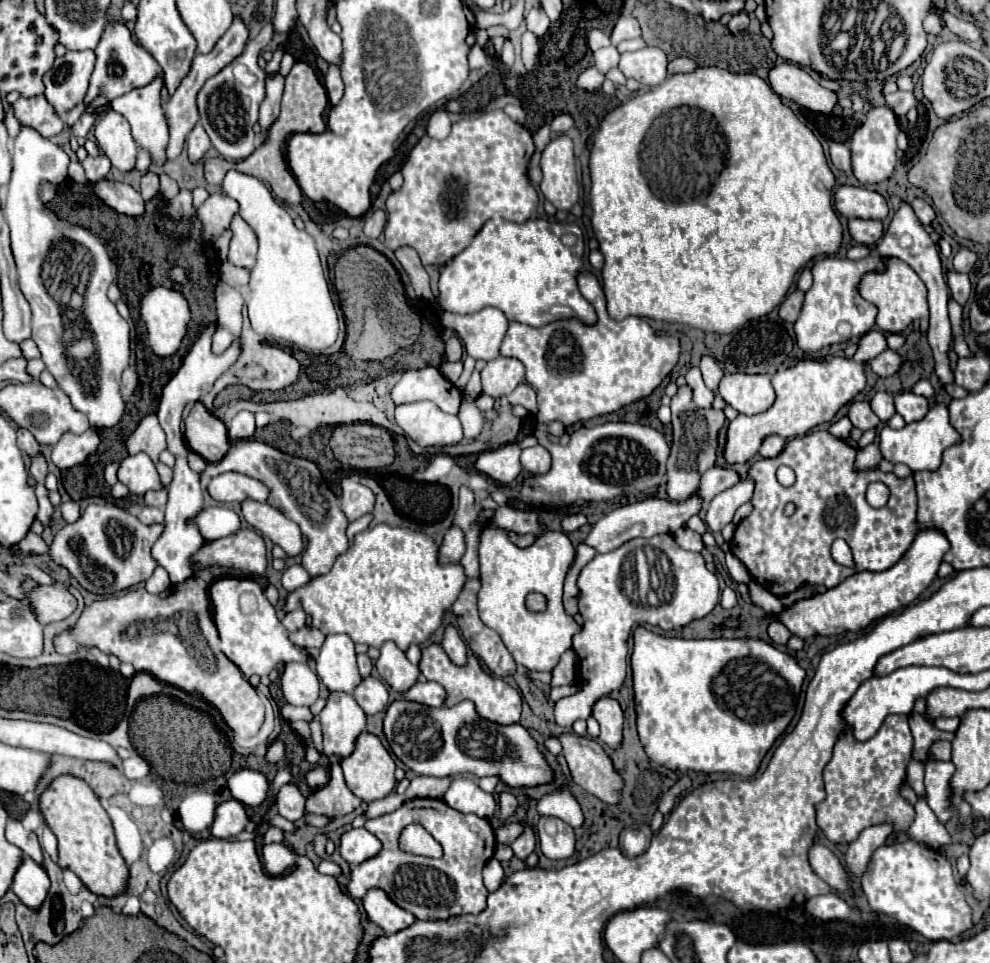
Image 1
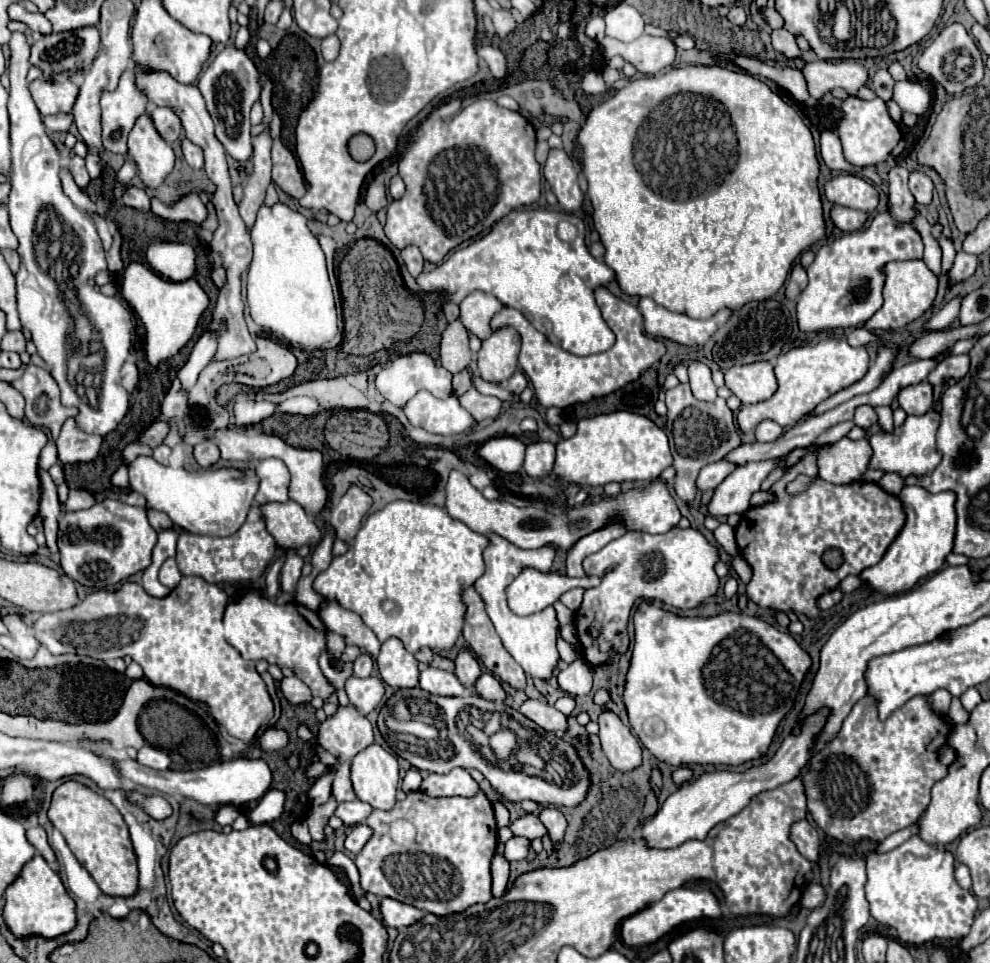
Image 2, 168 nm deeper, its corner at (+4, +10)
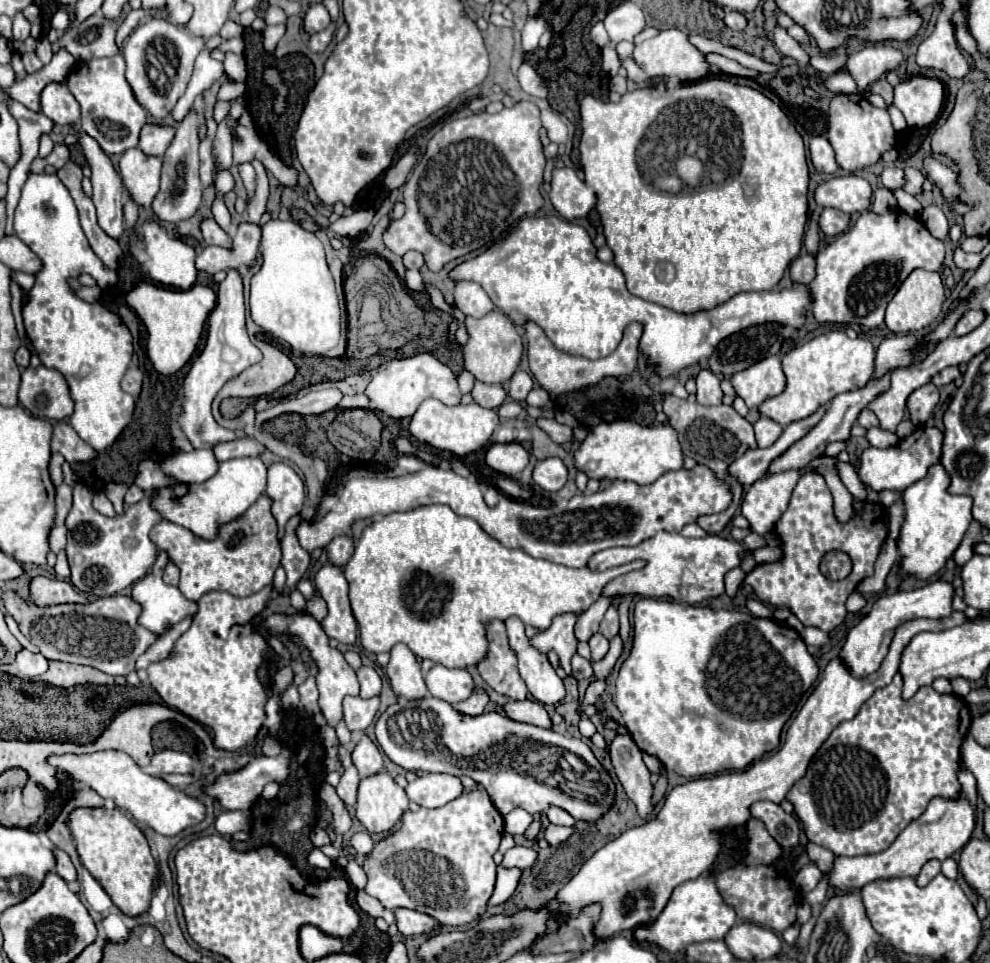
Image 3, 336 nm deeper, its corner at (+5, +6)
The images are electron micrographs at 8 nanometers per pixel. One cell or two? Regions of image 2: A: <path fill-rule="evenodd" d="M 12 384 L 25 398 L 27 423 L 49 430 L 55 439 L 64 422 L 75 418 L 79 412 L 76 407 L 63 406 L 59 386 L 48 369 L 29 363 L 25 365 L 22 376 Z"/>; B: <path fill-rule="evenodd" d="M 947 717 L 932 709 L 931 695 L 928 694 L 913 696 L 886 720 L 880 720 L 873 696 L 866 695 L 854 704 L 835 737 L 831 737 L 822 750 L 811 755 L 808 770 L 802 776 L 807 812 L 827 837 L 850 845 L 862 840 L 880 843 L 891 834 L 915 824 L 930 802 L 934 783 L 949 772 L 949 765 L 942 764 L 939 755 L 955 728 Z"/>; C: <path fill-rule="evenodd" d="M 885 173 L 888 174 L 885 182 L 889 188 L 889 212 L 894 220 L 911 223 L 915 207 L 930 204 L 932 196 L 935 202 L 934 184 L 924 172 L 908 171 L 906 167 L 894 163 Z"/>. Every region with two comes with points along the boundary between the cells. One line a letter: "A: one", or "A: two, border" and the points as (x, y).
A: one
B: one
C: two, border (910, 171), (908, 174), (909, 191), (918, 205)

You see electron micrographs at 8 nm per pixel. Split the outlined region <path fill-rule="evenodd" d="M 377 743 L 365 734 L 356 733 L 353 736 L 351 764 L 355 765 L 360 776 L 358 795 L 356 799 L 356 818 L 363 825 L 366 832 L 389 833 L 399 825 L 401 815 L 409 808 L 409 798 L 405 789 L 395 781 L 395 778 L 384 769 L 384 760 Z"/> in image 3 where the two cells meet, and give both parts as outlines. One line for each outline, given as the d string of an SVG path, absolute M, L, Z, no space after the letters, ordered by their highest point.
M365 732L354 734L350 757L351 764L355 765L360 778L384 771L384 760L381 752L377 743L373 743L373 740Z
M384 769L376 775L360 778L356 818L366 832L386 834L399 825L409 801L405 789Z

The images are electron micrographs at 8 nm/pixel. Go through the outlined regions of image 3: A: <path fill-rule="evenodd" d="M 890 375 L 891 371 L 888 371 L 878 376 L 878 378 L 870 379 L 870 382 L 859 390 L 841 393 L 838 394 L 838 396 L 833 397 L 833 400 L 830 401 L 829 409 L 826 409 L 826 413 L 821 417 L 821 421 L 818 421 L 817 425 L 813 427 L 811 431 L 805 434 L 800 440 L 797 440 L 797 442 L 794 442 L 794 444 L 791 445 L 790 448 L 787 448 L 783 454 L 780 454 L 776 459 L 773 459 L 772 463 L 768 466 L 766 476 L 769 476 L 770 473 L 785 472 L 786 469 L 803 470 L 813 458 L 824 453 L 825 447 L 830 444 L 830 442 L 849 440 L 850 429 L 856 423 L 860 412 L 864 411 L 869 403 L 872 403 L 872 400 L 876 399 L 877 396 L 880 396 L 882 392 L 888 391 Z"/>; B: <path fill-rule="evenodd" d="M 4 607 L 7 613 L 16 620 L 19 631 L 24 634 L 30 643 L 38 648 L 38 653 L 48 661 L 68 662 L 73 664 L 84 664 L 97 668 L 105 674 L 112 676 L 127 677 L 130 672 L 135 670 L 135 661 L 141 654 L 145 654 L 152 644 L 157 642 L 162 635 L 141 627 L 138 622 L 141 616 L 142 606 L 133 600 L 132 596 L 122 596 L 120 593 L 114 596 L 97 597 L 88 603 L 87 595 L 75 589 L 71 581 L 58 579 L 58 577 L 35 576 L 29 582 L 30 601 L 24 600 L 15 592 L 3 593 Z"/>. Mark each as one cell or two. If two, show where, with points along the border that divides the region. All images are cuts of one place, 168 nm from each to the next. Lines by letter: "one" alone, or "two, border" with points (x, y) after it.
A: one
B: two, border (30, 602), (41, 607), (57, 605), (59, 603), (87, 603)

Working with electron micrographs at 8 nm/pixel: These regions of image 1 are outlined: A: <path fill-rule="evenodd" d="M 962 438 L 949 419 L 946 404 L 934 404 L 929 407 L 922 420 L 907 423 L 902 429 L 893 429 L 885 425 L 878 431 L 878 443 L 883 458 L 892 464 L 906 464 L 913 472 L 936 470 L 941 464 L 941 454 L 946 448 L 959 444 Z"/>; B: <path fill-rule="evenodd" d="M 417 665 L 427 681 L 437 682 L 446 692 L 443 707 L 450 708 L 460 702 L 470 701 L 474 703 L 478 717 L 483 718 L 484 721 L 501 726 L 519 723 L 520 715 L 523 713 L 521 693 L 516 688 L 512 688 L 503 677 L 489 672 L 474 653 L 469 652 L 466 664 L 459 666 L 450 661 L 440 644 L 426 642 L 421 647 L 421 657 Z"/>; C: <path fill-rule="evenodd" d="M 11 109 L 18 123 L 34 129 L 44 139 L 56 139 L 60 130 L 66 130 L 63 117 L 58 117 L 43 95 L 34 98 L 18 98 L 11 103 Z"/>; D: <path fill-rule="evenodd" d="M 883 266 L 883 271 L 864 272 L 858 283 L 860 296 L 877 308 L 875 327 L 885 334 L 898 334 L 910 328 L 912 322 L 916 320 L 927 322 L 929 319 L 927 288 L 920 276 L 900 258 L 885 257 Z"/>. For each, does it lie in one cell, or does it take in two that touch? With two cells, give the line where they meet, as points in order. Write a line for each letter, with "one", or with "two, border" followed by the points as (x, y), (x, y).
A: one
B: one
C: one
D: one

